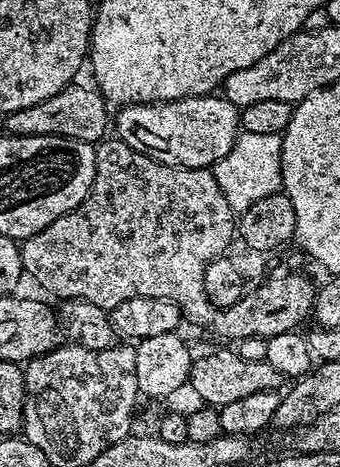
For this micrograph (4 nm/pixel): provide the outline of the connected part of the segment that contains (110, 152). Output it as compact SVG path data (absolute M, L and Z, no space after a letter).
M104 139L98 142L95 150L95 182L91 184L91 191L82 205L72 209L63 217L57 218L49 227L45 227L37 235L26 238L22 242L23 267L28 274L39 277L39 281L51 293L56 293L59 299L79 297L89 303L97 303L97 307L105 310L116 309L125 299L134 297L152 297L153 299L165 299L179 304L179 249L195 249L195 257L203 261L203 265L209 267L211 261L224 256L231 245L231 236L237 233L237 217L232 213L221 187L217 183L214 172L206 169L186 169L185 167L173 167L153 159L149 155L141 155L141 151L133 151L124 141L118 139Z

